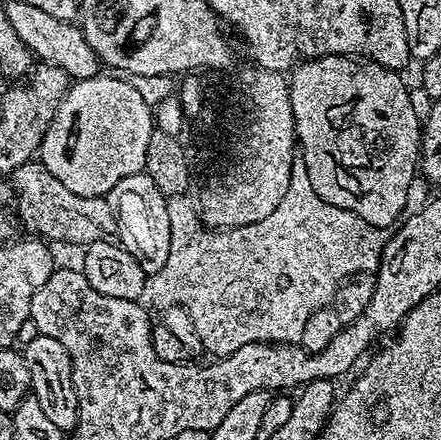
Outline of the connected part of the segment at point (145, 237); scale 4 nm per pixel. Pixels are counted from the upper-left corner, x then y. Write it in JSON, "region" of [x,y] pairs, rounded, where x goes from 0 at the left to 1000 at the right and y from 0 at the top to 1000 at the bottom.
{"region":[[[331,393],[268,409],[268,418],[259,418],[259,427],[240,448],[254,477],[254,498],[263,505],[261,539],[270,557],[317,593],[317,607],[327,611],[329,625],[358,620],[367,600],[376,600],[376,582],[385,577],[381,450]]]}

